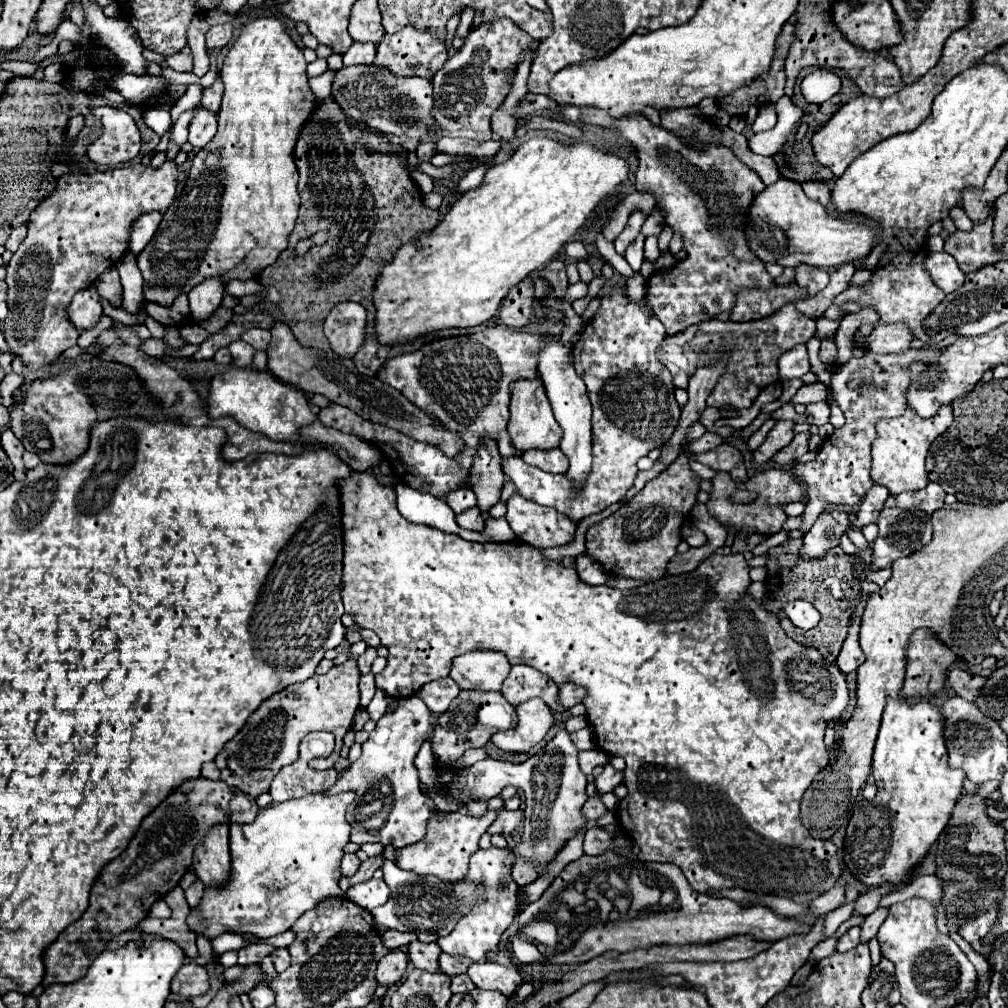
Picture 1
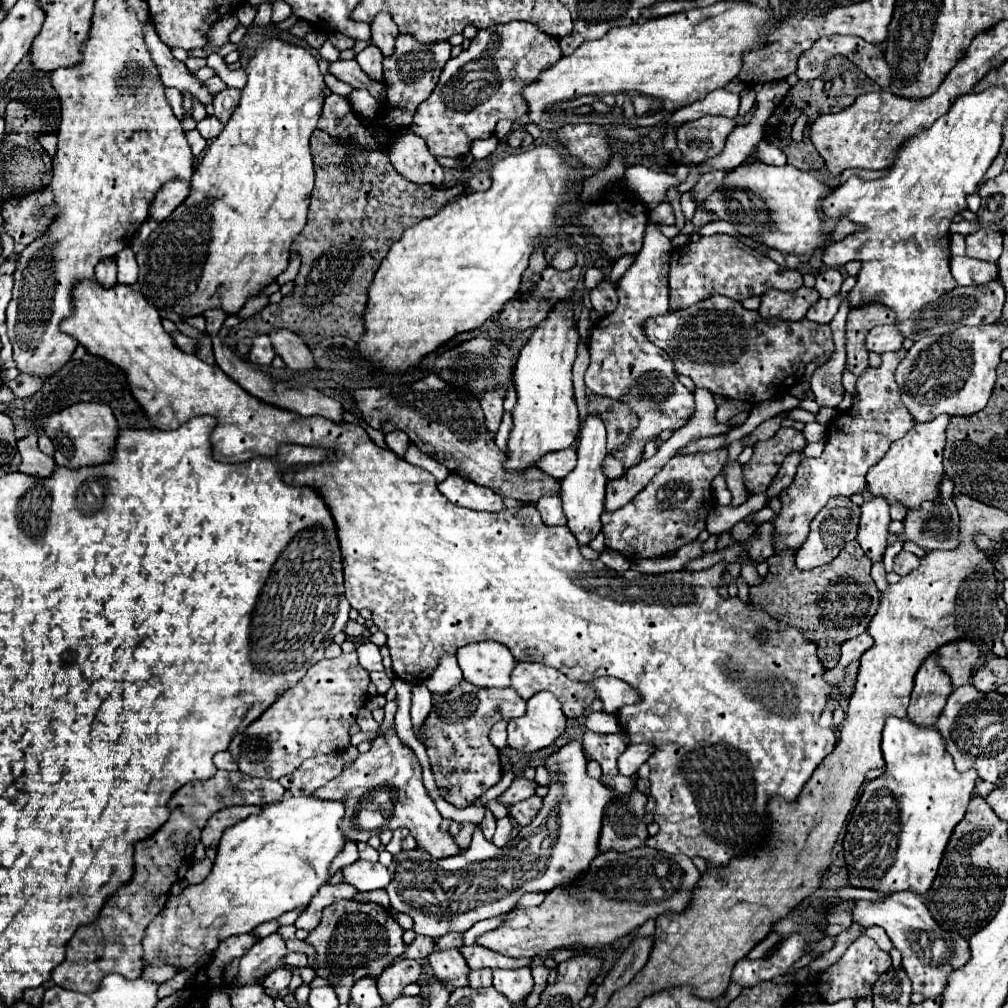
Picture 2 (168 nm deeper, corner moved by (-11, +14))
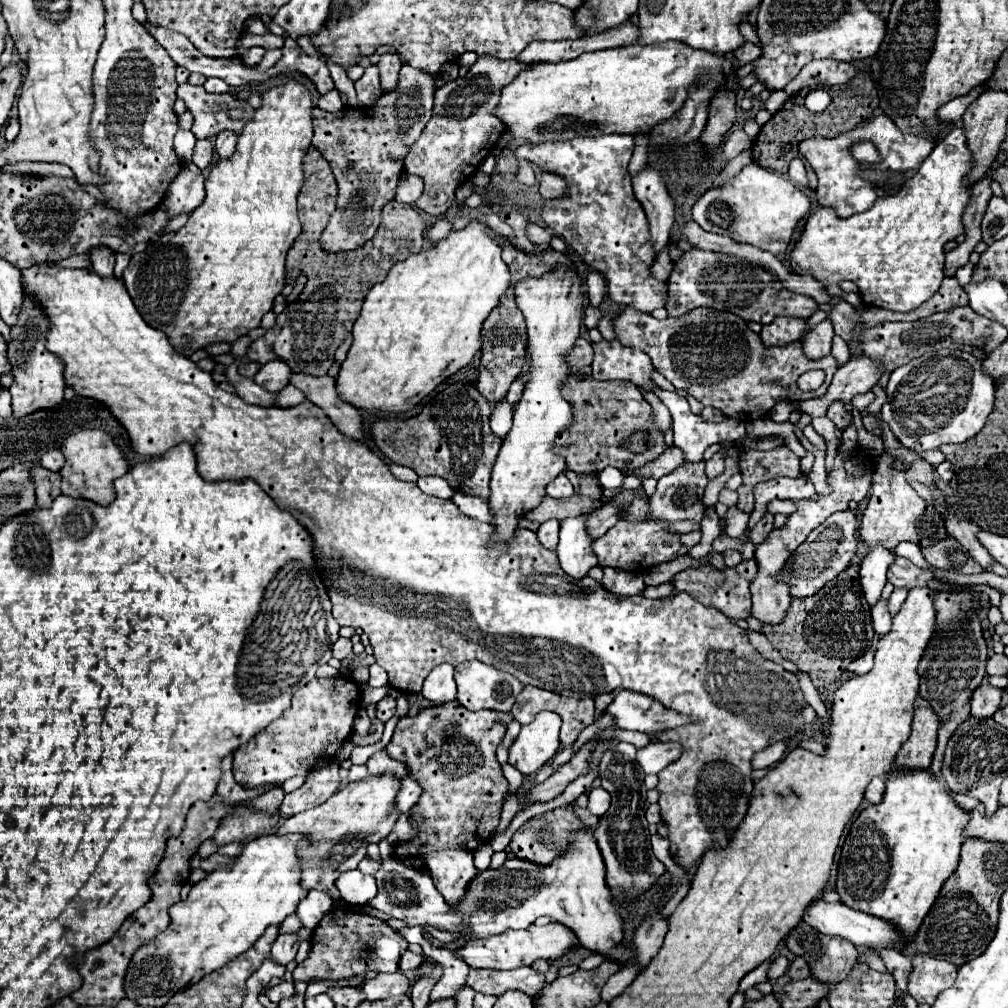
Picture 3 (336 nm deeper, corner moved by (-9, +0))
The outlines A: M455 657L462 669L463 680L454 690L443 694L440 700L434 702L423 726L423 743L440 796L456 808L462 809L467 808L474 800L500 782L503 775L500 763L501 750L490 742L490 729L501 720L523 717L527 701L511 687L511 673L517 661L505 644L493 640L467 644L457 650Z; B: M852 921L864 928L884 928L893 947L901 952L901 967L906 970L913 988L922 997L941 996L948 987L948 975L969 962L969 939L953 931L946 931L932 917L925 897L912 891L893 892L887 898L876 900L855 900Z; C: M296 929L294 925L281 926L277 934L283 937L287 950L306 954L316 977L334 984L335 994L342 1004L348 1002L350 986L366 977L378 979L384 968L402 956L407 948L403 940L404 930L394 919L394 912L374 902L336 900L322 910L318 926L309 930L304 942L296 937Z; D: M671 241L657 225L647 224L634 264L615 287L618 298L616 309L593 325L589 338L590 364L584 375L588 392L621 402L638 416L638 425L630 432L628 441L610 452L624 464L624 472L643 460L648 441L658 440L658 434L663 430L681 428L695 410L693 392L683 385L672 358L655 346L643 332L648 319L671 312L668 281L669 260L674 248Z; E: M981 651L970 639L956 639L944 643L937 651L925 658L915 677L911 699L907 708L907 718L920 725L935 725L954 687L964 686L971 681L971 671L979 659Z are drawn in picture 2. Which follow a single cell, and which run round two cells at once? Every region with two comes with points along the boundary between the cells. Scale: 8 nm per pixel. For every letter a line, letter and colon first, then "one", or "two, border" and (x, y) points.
A: two, border (463, 680), (484, 688), (510, 687)
B: one
C: two, border (305, 940), (314, 951), (313, 966)
D: one
E: two, border (937, 651), (938, 664), (948, 674), (951, 683), (955, 686)

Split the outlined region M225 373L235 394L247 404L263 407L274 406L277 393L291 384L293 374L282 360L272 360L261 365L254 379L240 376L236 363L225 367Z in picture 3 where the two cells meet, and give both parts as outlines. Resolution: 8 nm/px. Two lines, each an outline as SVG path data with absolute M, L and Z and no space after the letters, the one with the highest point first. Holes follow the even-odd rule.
M272 360L261 365L256 377L254 377L254 382L272 393L278 393L291 384L292 374L287 363L282 360Z
M236 363L225 367L226 377L229 385L234 387L235 394L238 394L247 404L257 406L271 407L274 406L277 393L272 393L256 384L254 379L248 379L240 376Z

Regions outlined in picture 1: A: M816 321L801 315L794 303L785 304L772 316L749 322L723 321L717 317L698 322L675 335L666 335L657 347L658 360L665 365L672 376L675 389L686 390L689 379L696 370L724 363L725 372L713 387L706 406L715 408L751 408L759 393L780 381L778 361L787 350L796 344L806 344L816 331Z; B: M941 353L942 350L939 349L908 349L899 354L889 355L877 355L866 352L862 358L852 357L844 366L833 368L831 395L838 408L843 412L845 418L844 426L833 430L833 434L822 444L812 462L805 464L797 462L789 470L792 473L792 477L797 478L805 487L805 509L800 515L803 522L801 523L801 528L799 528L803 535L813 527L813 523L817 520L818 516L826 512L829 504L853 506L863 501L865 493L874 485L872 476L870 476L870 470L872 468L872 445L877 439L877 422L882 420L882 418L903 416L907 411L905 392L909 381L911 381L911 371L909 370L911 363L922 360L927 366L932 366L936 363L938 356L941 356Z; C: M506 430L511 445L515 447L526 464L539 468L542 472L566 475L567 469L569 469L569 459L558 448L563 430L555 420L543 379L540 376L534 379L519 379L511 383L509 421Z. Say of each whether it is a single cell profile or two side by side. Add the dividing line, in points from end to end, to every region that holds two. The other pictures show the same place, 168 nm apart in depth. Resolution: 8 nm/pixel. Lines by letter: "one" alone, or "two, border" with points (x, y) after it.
A: one
B: one
C: two, border (557, 447), (548, 450), (532, 448), (520, 454)

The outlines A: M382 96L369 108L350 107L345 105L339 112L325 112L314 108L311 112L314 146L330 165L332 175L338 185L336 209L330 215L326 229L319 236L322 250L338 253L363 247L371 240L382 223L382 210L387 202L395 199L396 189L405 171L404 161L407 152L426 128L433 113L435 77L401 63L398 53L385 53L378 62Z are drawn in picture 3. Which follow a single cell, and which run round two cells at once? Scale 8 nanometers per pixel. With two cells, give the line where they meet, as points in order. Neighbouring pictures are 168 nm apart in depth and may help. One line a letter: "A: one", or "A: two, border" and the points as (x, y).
A: two, border (403, 66), (398, 72), (397, 85), (392, 91), (383, 93)

